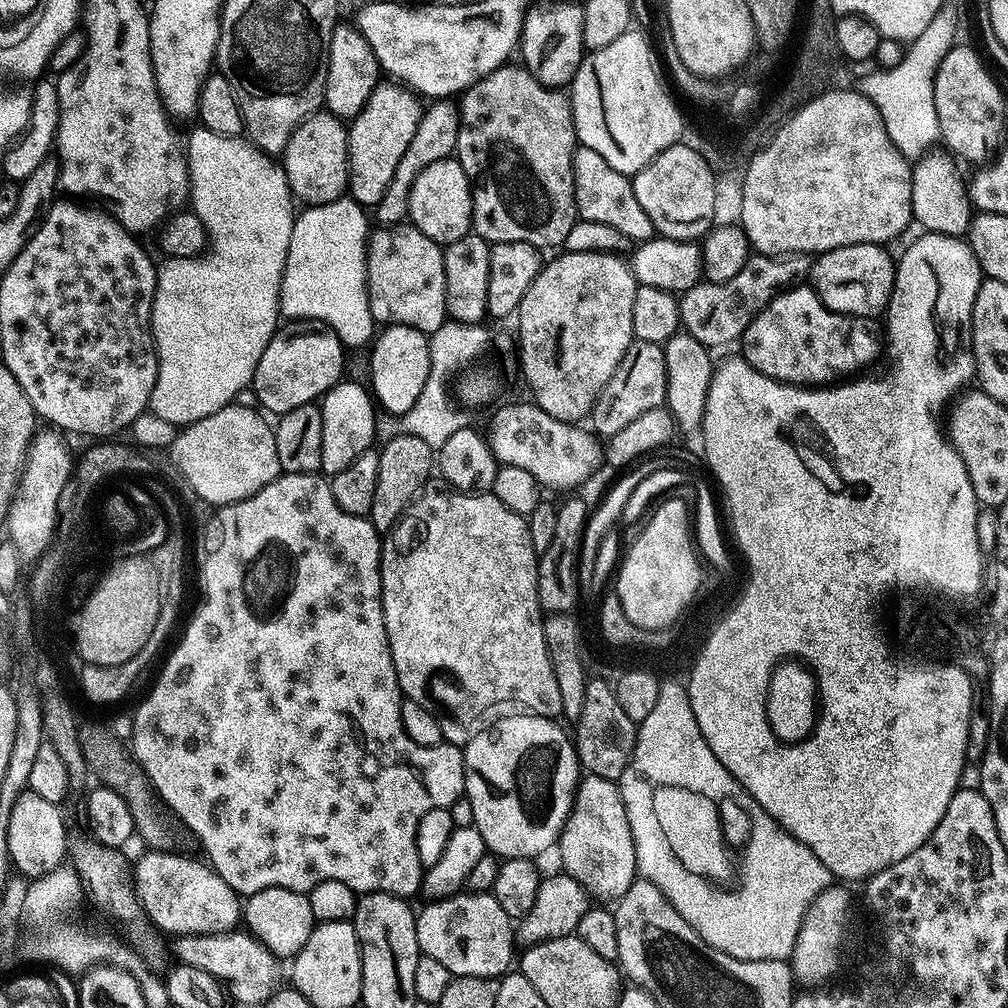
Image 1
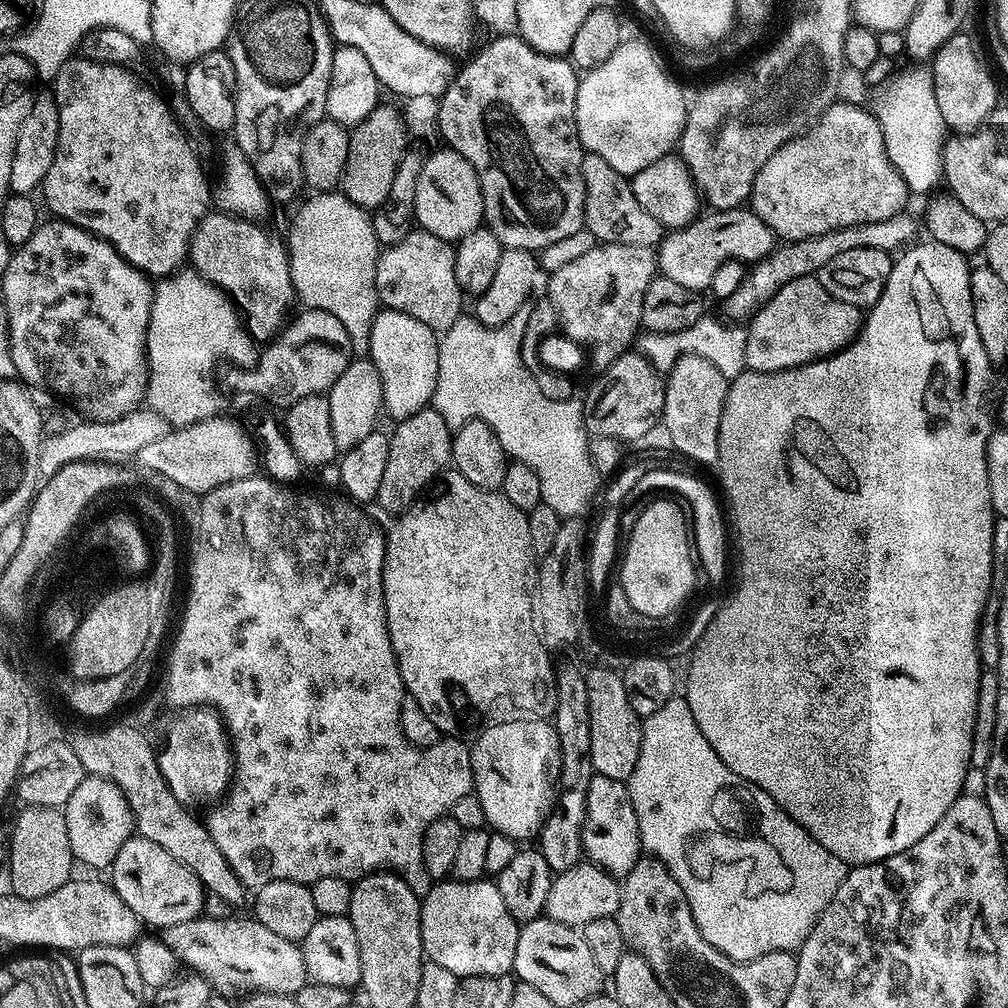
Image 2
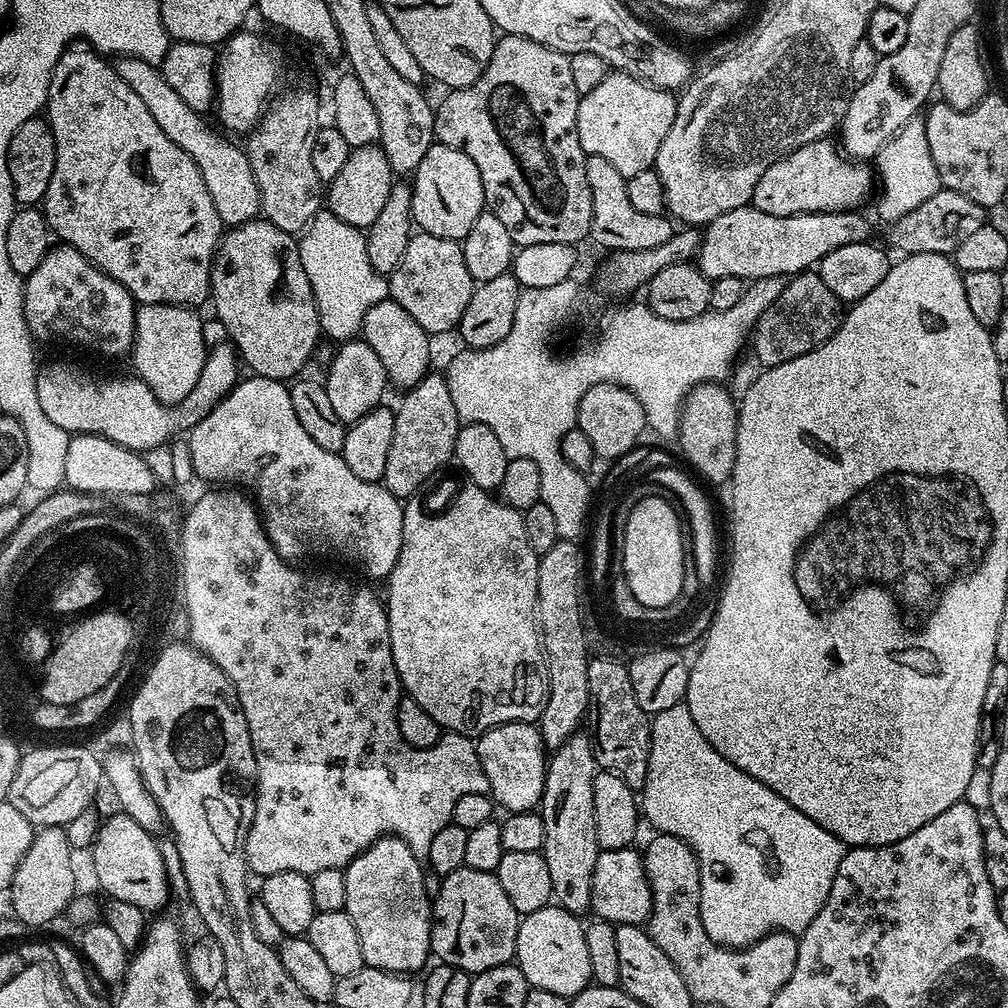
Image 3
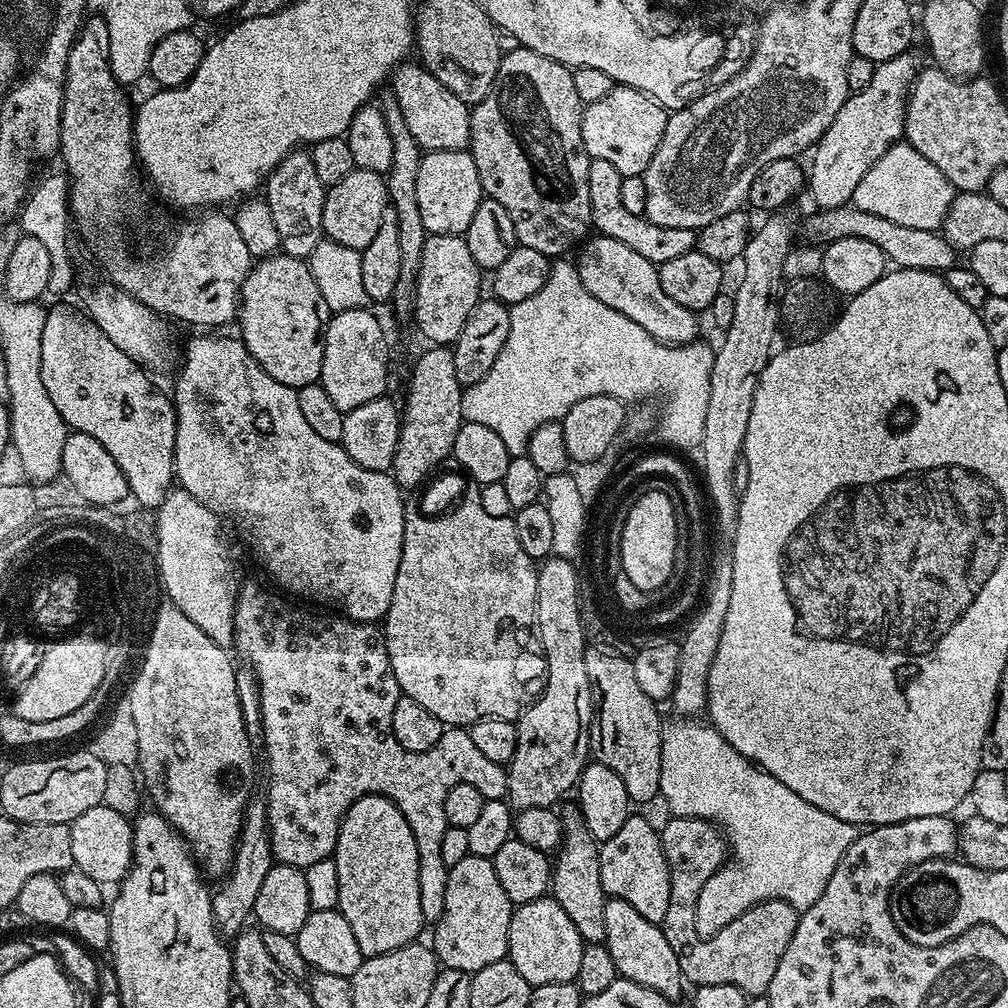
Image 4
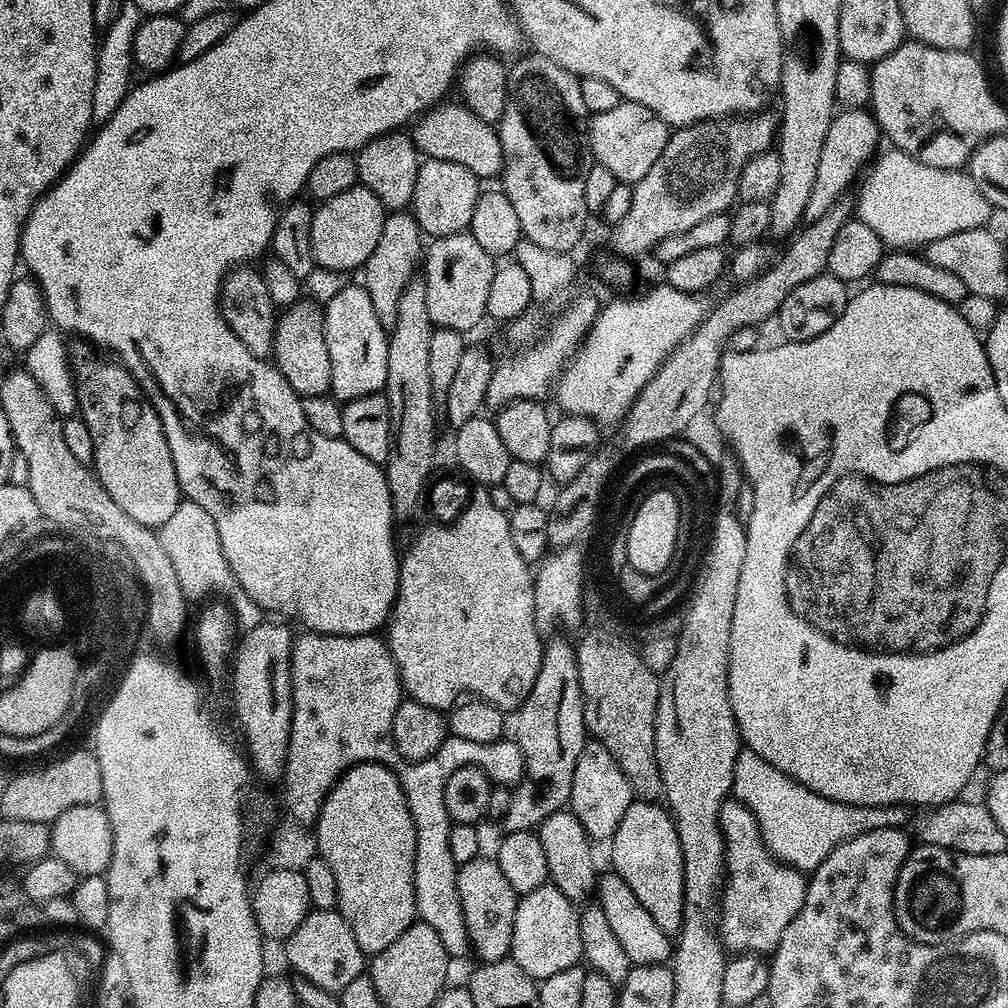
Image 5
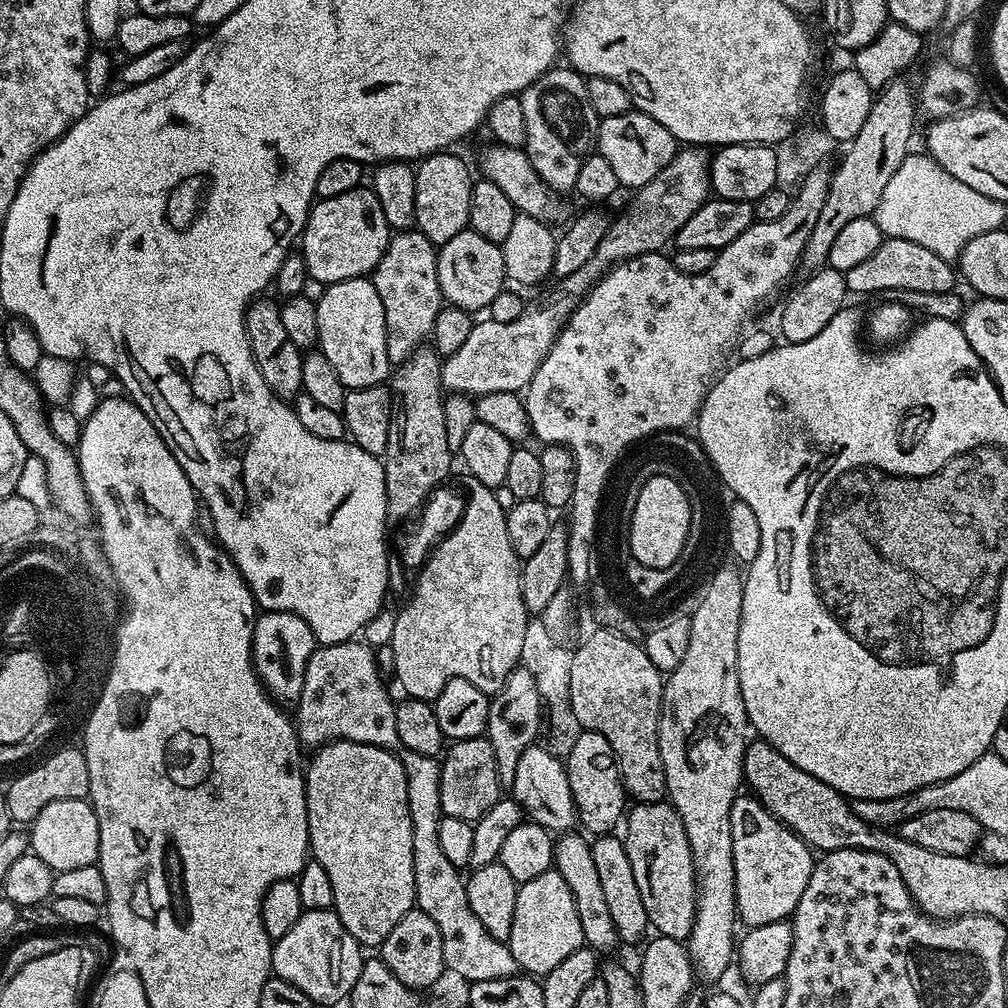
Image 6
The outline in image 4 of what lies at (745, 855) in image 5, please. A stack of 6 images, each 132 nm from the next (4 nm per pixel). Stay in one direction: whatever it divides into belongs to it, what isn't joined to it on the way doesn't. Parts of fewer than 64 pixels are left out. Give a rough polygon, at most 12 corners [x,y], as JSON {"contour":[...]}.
{"contour":[[711,820],[659,829],[663,930],[689,985],[767,993],[800,913],[763,900],[718,934],[694,918],[729,859]]}

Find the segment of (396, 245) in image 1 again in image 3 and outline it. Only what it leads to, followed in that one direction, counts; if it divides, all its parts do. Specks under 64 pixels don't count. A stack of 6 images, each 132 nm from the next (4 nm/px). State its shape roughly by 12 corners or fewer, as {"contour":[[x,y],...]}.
{"contour":[[417,231],[388,296],[429,334],[457,327],[474,281],[457,241]]}

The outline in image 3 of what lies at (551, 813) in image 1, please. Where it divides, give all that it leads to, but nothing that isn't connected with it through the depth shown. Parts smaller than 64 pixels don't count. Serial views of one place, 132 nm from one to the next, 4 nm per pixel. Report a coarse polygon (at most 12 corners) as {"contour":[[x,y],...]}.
{"contour":[[532,722],[500,724],[475,745],[508,814],[544,793],[546,745]]}

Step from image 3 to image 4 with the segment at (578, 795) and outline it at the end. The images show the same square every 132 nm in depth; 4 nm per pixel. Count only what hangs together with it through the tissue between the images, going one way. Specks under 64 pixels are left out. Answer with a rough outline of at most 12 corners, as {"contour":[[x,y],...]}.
{"contour":[[559,813],[550,896],[585,944],[606,941],[600,844]]}

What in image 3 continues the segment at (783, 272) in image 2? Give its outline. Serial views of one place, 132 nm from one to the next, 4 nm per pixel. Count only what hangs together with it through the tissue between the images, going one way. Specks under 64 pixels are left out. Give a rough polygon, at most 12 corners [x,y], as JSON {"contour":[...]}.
{"contour":[[941,187],[887,225],[900,254],[948,256],[985,227],[978,202]]}

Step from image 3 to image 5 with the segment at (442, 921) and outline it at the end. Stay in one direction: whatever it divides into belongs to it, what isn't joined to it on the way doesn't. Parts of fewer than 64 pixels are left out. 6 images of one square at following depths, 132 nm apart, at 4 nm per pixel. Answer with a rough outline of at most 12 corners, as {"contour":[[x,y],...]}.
{"contour":[[495,859],[459,865],[471,951],[489,964],[512,950],[518,894]]}

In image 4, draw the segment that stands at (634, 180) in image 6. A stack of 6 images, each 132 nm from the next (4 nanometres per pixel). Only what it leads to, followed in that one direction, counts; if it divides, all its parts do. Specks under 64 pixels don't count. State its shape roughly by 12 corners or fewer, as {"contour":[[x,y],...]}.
{"contour":[[614,86],[584,108],[591,159],[643,176],[669,113]]}

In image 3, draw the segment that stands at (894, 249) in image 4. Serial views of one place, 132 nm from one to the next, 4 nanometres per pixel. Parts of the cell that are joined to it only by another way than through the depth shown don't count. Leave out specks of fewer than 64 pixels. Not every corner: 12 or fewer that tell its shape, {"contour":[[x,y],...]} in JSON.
{"contour":[[726,210],[694,260],[711,281],[799,276],[871,241],[853,210]]}

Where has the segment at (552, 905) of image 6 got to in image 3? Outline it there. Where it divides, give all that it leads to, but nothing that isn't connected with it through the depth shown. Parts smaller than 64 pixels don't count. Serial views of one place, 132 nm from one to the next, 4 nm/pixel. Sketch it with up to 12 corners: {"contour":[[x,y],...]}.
{"contour":[[559,906],[521,919],[514,963],[528,985],[589,987],[584,924]]}

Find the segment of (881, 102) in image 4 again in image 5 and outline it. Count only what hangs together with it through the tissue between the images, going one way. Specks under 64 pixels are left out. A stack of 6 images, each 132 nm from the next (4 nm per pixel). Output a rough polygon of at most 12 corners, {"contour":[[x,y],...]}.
{"contour":[[871,111],[833,115],[805,221],[857,183],[881,143]]}

